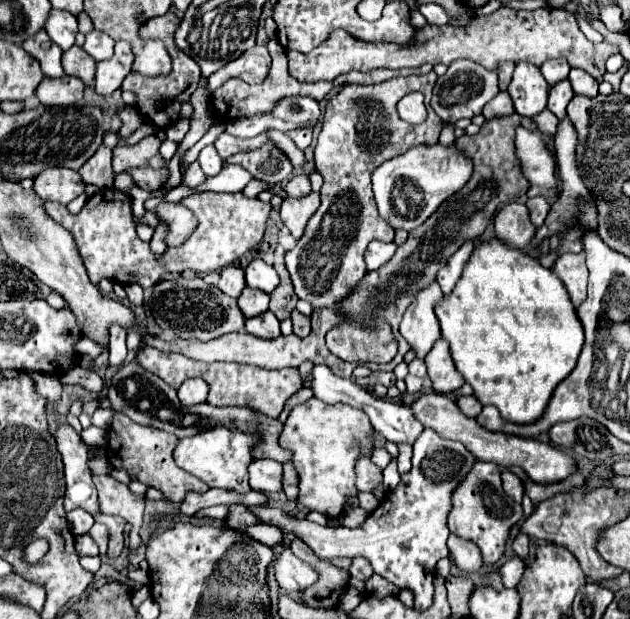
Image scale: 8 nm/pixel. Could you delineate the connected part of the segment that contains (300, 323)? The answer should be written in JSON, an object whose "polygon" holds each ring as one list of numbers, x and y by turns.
{"polygon":[[298,310,292,312,292,324,294,324,294,334,298,338,306,338,310,334,310,318,302,316]]}

